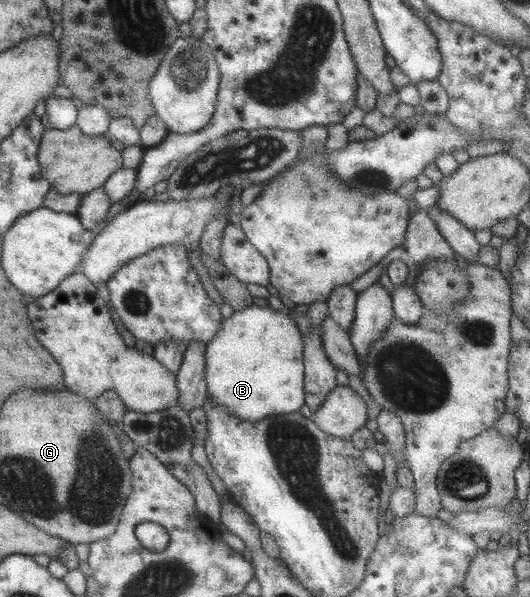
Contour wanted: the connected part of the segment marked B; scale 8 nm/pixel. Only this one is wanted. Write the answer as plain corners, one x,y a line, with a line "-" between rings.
253,303
243,307
243,309
233,310
233,313
228,318
221,321
221,327
213,335
213,339
205,344
205,385
207,387
207,395
211,397
211,401
215,403
214,405
224,408
224,411
229,416
239,417
241,421
255,423
255,421
259,421
263,417
298,412
299,408
304,405
303,337
293,323
291,316
285,315
270,306
262,308

